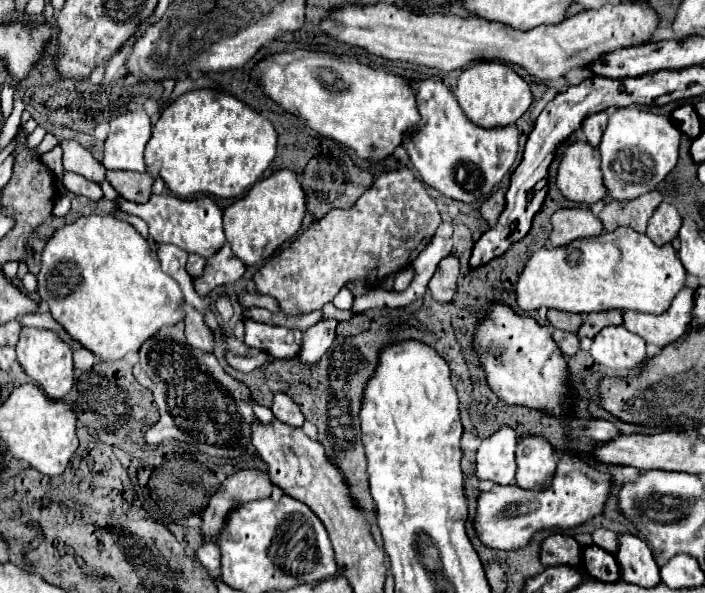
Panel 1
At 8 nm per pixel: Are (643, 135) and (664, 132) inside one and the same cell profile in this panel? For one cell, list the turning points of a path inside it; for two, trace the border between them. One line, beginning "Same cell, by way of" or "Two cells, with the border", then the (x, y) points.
Same cell, by way of (648, 119)

